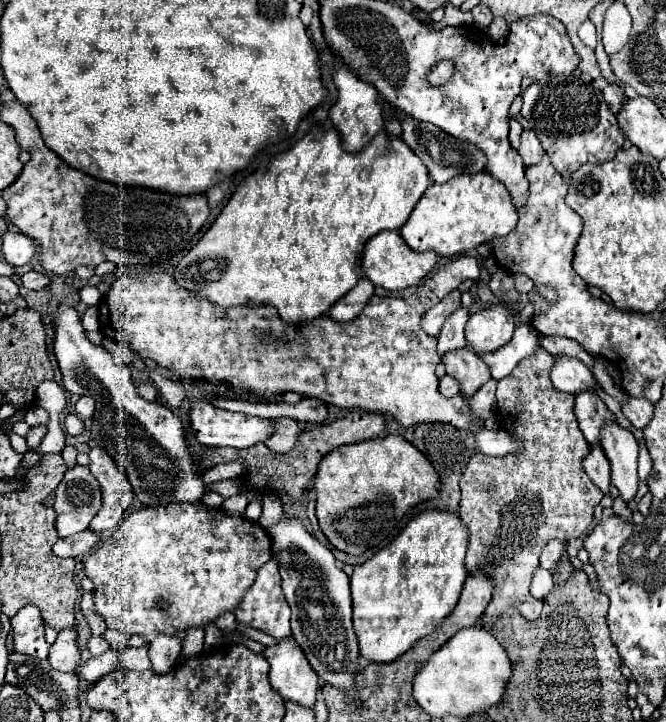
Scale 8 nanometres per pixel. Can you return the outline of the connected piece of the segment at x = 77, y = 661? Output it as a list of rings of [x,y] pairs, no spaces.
[[[65,626],[51,644],[49,662],[59,672],[75,672],[81,666],[81,650],[77,644],[77,626]]]

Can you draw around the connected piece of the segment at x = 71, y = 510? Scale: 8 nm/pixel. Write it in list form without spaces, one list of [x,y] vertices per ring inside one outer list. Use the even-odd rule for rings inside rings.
[[[73,466],[65,472],[61,484],[53,492],[53,510],[57,514],[55,528],[61,538],[89,528],[91,518],[101,508],[101,488],[87,466]]]

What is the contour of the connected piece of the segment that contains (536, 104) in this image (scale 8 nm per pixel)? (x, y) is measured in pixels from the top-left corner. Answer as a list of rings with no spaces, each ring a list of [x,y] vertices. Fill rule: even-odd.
[[[575,74],[553,76],[545,82],[531,84],[523,92],[521,116],[531,124],[543,150],[549,154],[551,164],[563,178],[571,178],[571,174],[577,172],[589,156],[595,156],[599,162],[609,162],[625,142],[615,114],[605,106],[601,90]]]

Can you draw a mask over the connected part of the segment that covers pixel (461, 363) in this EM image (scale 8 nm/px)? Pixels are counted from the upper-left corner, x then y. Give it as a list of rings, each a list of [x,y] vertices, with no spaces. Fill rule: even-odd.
[[[451,350],[443,356],[443,366],[449,376],[459,380],[461,394],[475,394],[489,378],[489,366],[473,354],[473,350]]]

